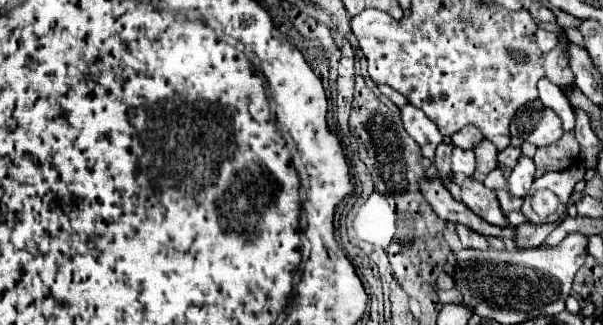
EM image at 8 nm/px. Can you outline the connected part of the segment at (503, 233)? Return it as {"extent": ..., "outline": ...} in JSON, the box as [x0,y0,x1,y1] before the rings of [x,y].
{"extent":[421,178,515,240],"outline":[[[427,178],[425,182],[421,182],[421,192],[425,194],[425,200],[431,204],[435,214],[447,222],[463,224],[483,236],[497,236],[497,238],[501,236],[501,238],[511,238],[511,240],[515,238],[515,230],[511,226],[505,226],[505,228],[493,226],[485,222],[483,218],[479,218],[477,214],[473,214],[463,202],[455,200],[439,178]]]}

